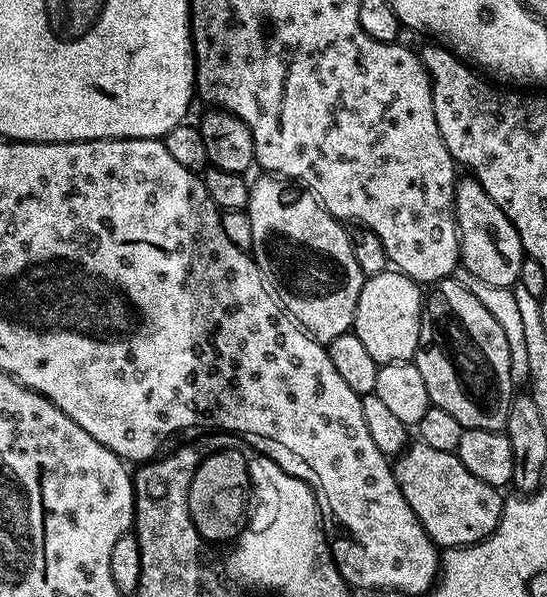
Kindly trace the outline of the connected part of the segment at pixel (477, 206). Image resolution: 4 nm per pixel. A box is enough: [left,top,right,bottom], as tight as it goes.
[455,179,527,288]

